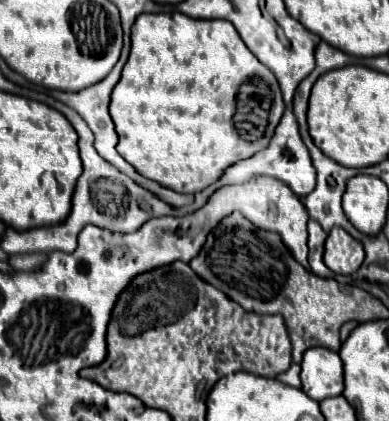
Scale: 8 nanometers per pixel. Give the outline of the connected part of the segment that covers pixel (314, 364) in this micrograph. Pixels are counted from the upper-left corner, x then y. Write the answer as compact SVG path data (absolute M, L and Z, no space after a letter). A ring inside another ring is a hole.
M309 348L301 362L303 392L313 400L325 400L343 392L343 362L329 348Z

